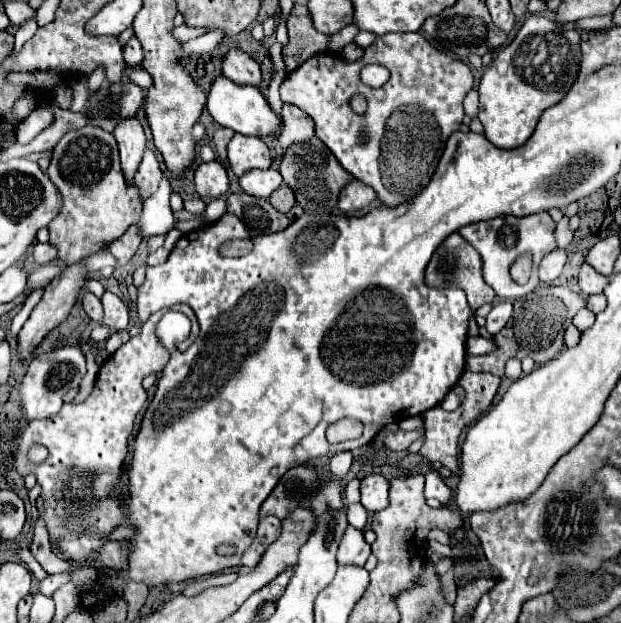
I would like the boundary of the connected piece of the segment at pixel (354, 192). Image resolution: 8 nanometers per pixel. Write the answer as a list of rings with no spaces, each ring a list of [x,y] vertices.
[[[352,181],[350,185],[346,185],[340,193],[340,201],[338,201],[338,209],[342,213],[354,213],[354,211],[362,211],[366,209],[372,201],[376,199],[376,193],[372,187],[362,185],[360,181]]]

